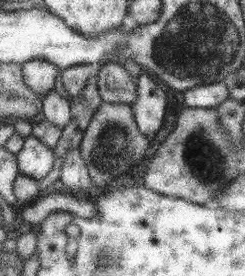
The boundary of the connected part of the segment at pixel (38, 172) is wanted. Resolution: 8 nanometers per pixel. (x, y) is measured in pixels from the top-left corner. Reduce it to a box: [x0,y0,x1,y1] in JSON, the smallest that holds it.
[17,135,55,181]

